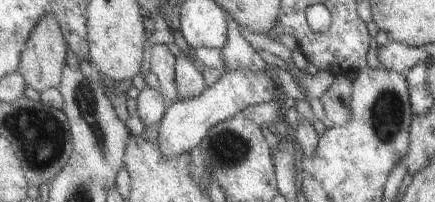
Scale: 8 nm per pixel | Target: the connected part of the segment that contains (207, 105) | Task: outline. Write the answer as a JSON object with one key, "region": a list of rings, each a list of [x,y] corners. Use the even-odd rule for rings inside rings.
{"region":[[[247,69],[224,72],[214,85],[208,86],[198,97],[176,99],[171,102],[158,126],[157,144],[164,157],[173,158],[189,153],[206,138],[207,131],[214,125],[240,113],[248,106],[275,100],[277,87],[265,73],[253,73]]]}

